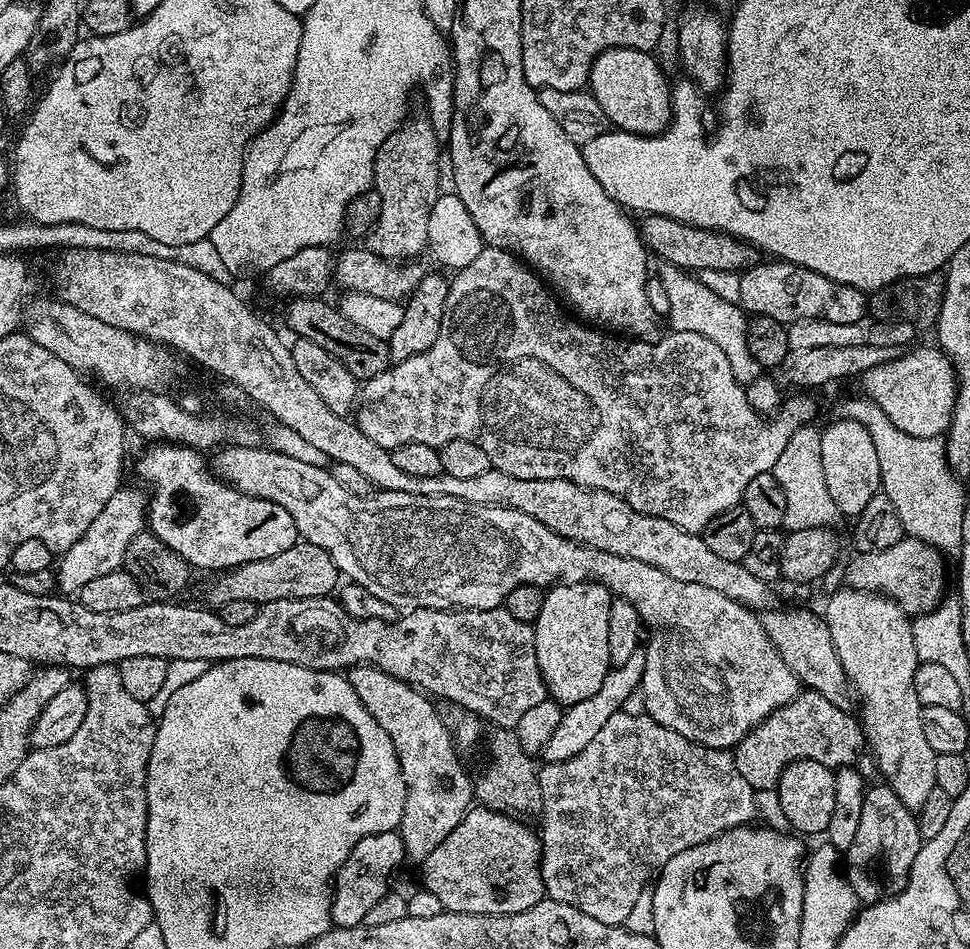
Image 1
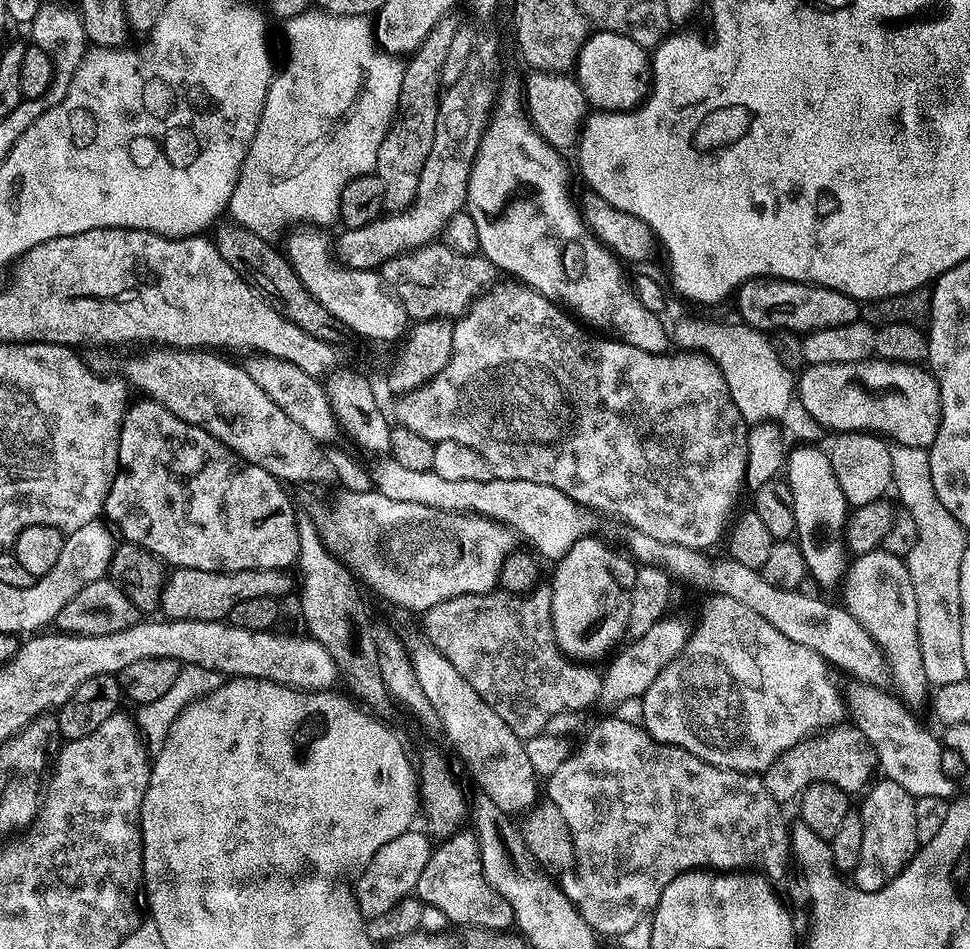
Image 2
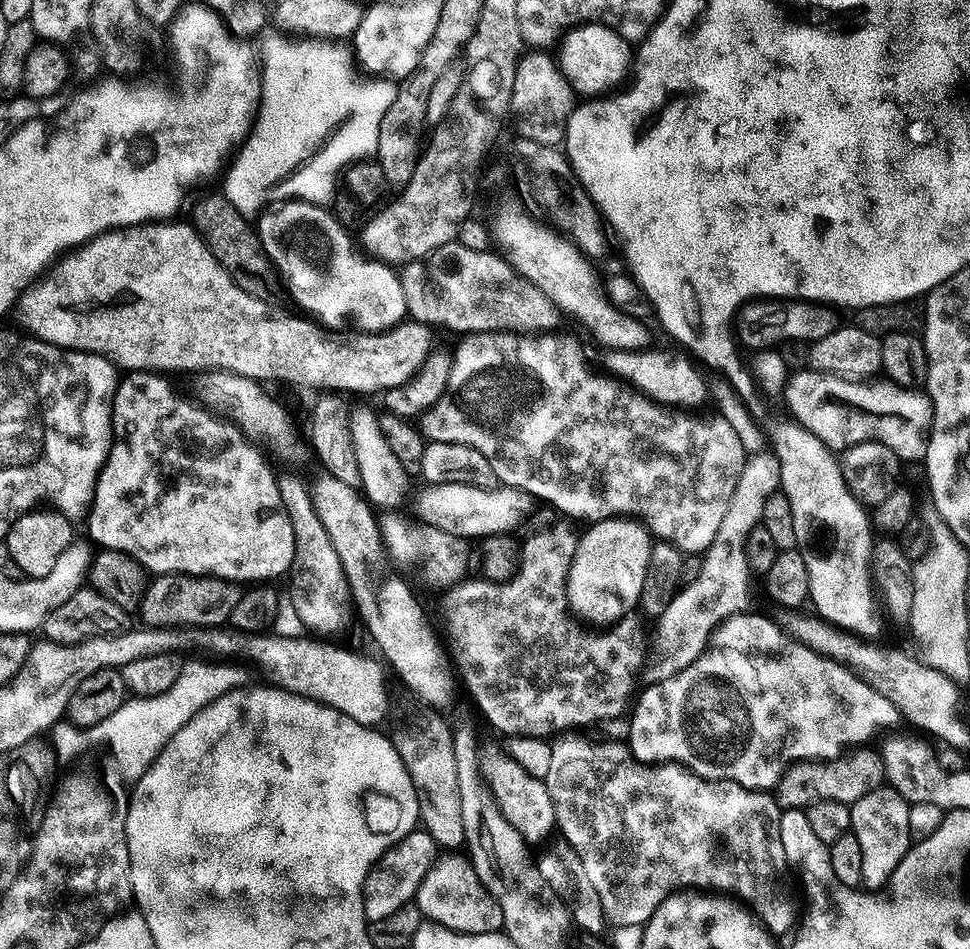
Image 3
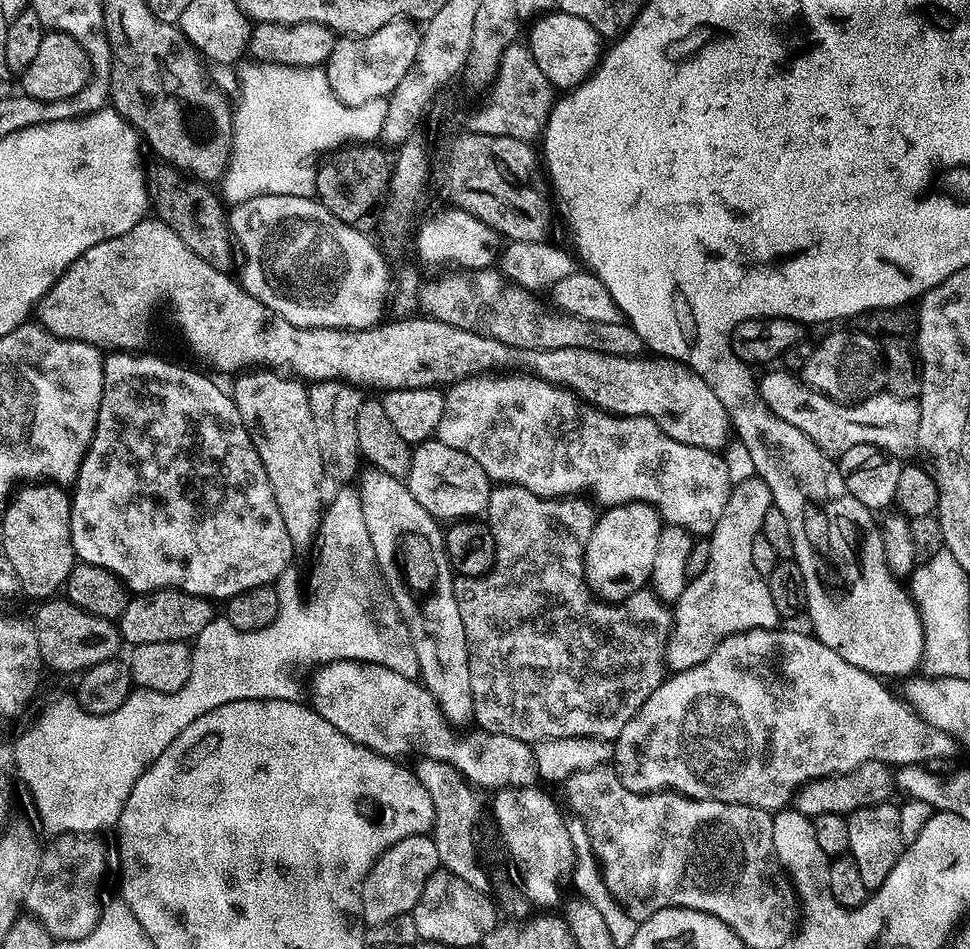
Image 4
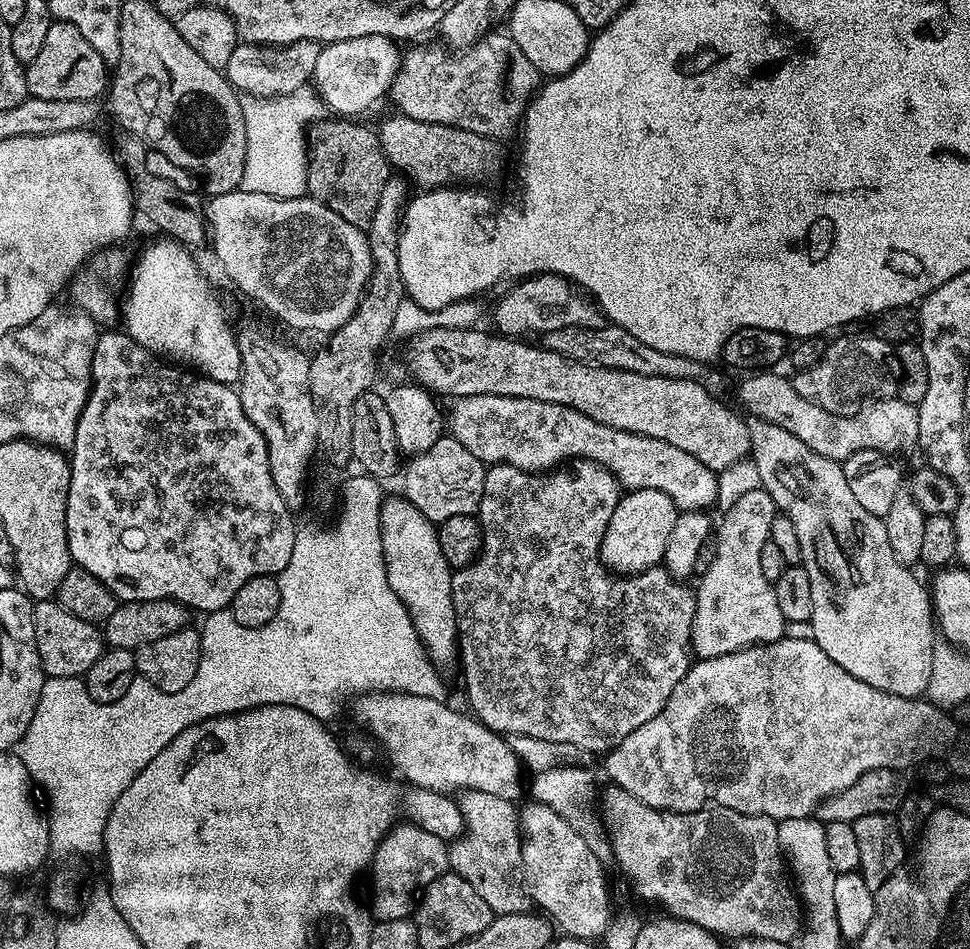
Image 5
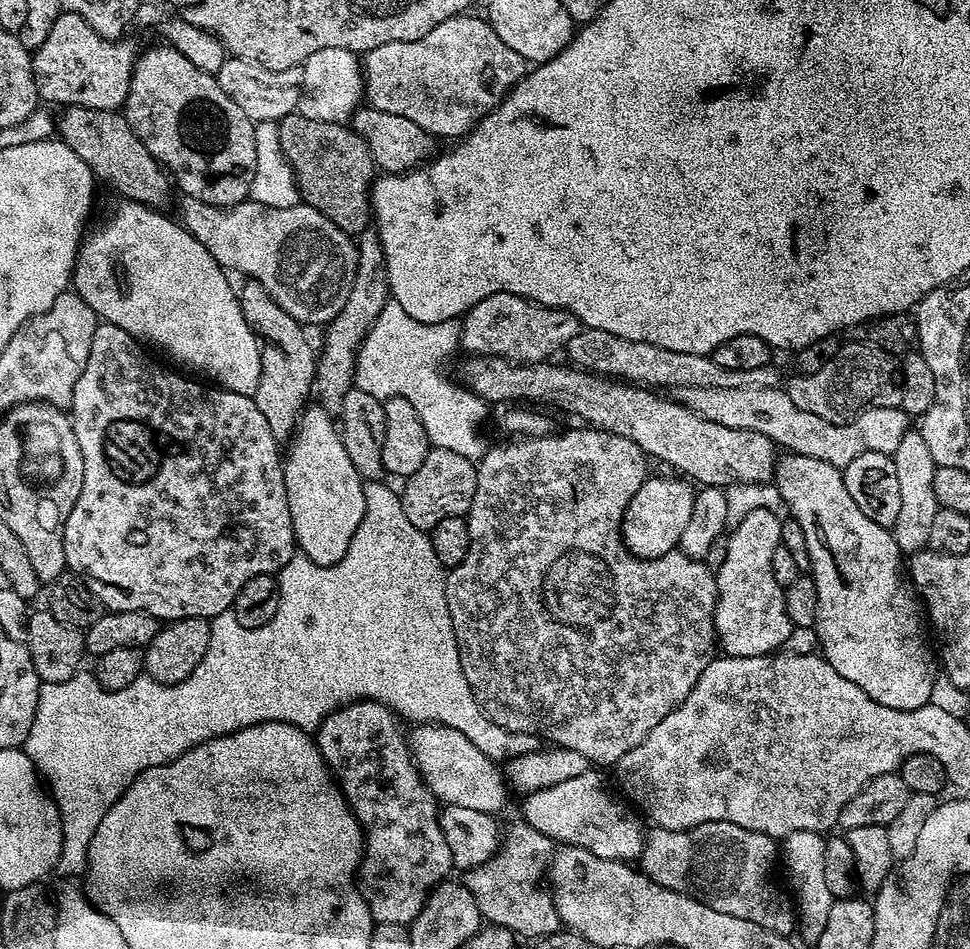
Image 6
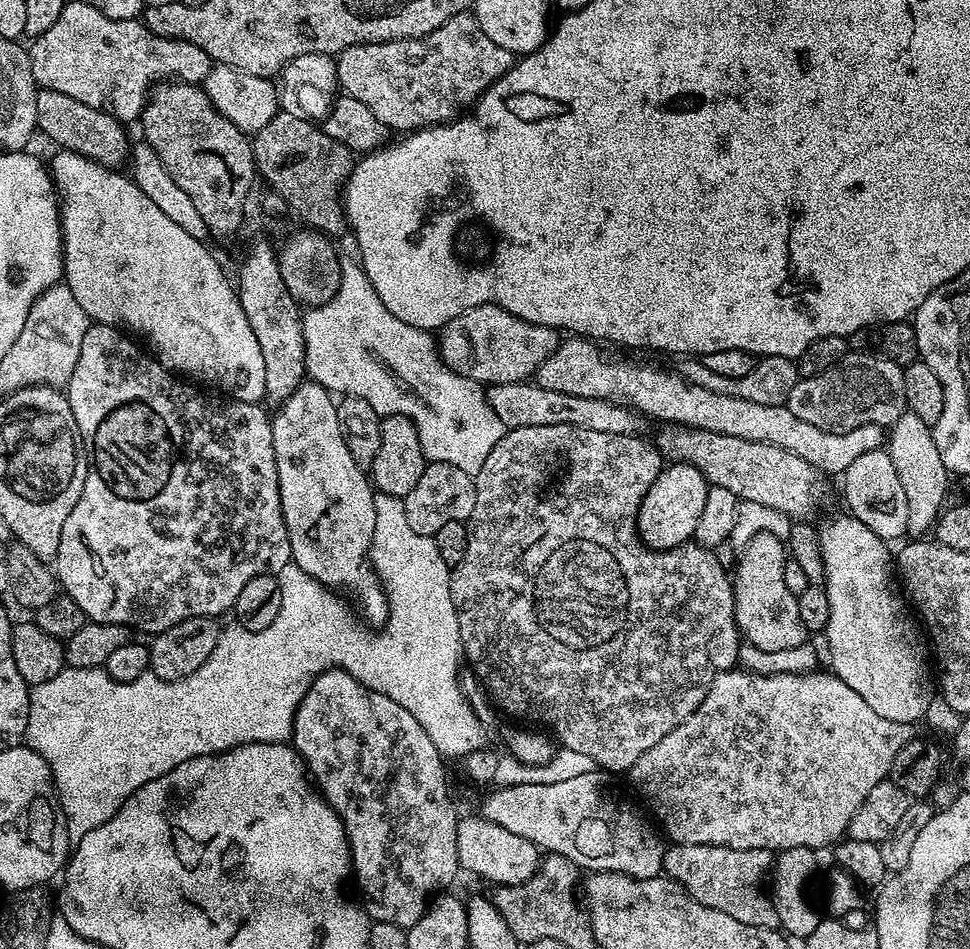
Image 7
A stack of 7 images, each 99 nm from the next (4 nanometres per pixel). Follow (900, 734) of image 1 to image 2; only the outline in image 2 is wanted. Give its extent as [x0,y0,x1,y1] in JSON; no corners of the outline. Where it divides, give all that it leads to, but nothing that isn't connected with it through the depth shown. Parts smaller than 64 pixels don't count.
[842,546,930,709]

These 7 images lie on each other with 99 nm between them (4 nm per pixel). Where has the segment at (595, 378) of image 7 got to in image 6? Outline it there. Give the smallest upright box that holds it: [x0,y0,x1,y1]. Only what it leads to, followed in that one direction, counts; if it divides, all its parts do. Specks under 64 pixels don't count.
[678,386,910,469]

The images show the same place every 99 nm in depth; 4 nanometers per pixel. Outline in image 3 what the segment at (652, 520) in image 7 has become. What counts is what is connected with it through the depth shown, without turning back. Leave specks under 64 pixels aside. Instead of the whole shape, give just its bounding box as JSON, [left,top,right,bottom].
[564,518,654,626]

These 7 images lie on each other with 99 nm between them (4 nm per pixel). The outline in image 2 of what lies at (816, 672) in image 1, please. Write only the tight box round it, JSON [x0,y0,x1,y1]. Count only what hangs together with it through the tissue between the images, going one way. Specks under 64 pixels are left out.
[846,682,954,796]

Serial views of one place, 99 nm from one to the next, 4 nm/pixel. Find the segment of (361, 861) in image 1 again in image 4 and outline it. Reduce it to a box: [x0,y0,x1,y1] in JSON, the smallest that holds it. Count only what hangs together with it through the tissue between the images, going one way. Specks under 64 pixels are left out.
[358,835,440,923]

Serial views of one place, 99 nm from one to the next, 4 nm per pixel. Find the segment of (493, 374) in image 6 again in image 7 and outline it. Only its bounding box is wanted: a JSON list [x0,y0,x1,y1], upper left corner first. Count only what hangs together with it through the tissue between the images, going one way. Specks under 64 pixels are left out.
[654,426,816,518]

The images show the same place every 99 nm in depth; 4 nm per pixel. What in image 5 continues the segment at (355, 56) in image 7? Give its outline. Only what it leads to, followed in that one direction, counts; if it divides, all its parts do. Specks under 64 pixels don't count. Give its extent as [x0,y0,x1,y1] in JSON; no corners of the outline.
[390,31,542,136]

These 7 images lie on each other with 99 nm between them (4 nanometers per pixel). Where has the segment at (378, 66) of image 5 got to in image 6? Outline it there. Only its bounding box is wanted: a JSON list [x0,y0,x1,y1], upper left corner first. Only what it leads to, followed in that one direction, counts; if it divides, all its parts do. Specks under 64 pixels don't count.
[298,48,365,124]

